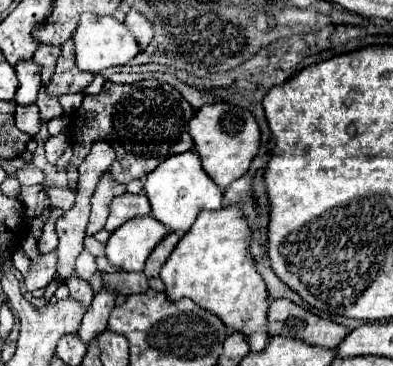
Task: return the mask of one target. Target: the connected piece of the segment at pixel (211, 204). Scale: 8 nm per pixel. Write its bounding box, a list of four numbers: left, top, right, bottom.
[144,151,222,235]

